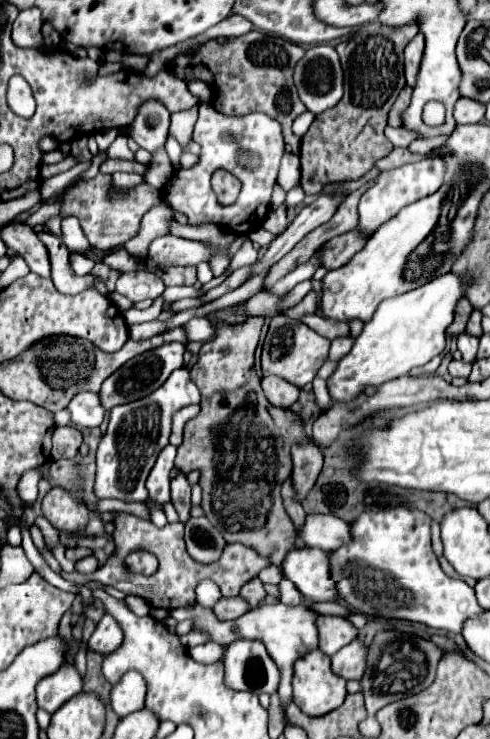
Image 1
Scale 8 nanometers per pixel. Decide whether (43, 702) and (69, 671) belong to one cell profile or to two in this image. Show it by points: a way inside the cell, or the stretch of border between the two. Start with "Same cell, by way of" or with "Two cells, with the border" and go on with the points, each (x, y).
Same cell, by way of (49, 705)

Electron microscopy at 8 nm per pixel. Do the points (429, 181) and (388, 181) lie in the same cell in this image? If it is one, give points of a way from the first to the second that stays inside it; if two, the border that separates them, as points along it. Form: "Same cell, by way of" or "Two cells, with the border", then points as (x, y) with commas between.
Same cell, by way of (409, 183)

